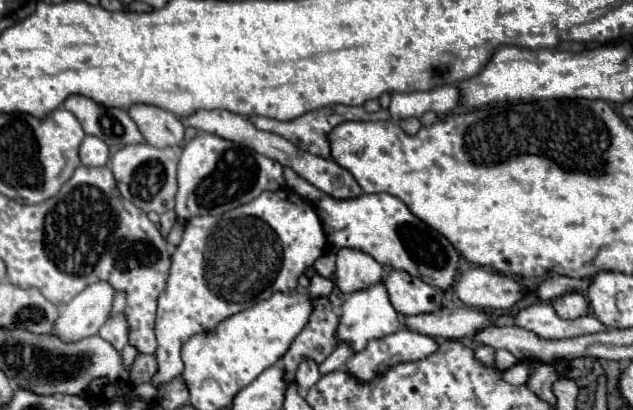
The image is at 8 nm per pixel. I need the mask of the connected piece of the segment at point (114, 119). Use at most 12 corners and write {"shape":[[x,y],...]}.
{"shape":[[73,94],[63,108],[85,134],[107,146],[141,144],[137,124],[121,108]]}

